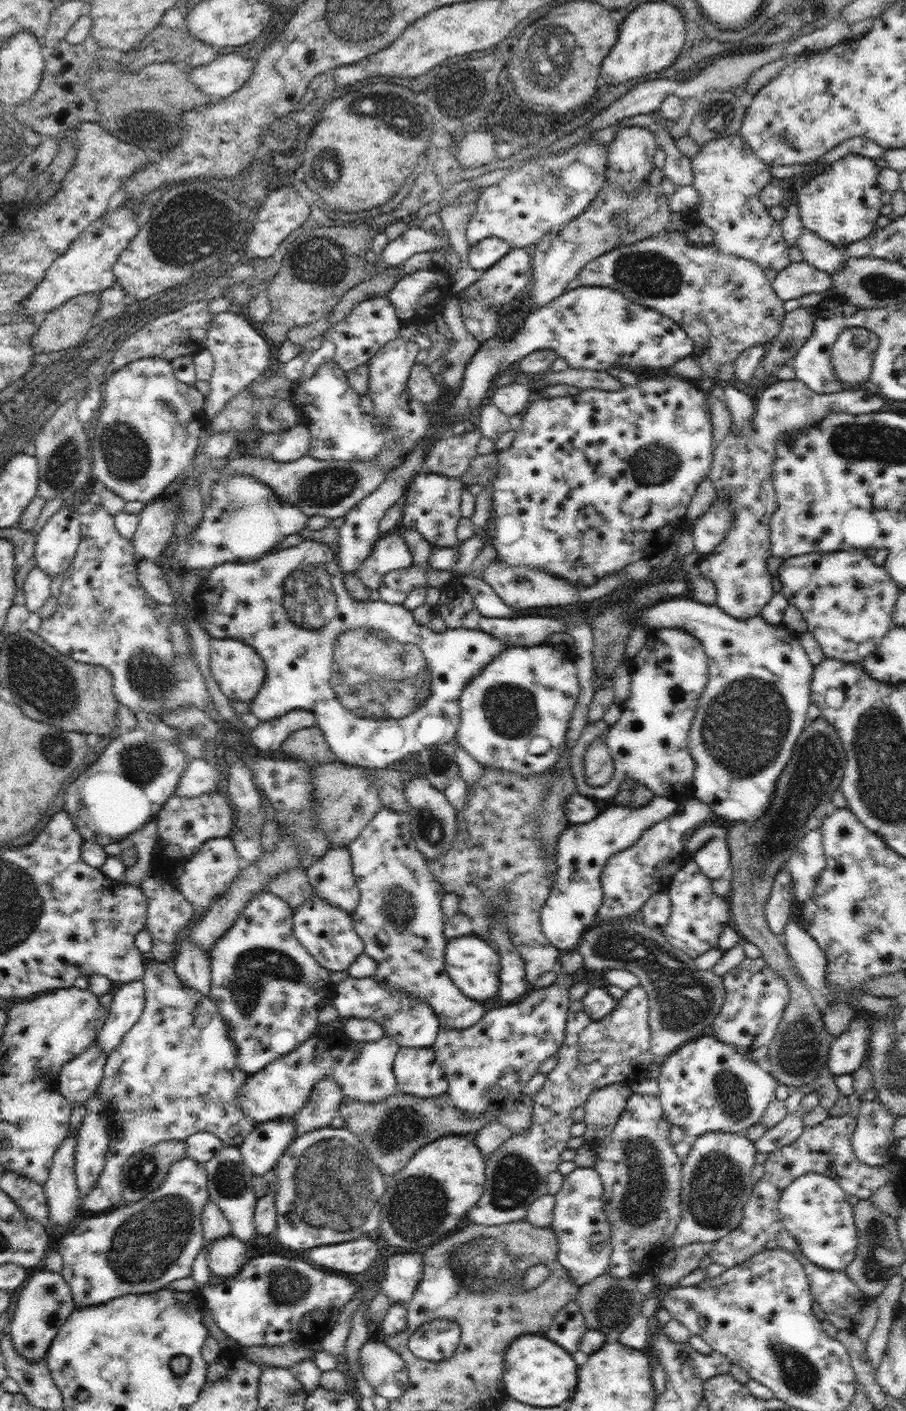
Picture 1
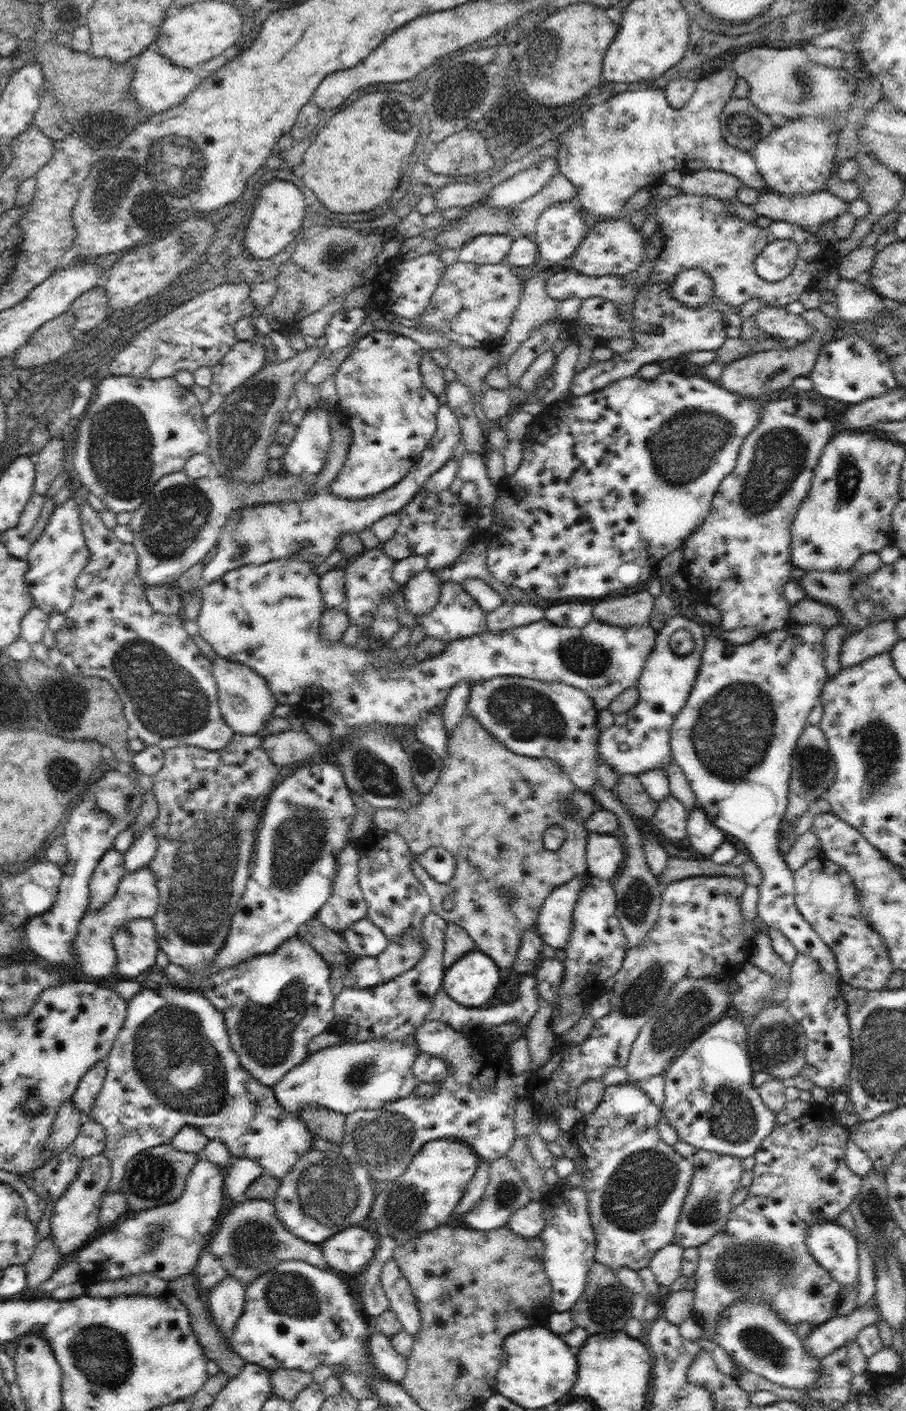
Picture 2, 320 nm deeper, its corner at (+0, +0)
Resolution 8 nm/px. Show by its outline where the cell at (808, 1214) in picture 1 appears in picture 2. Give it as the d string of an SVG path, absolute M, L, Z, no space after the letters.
M814 1220L807 1232L812 1256L842 1287L859 1280L858 1239L855 1233L835 1220Z

